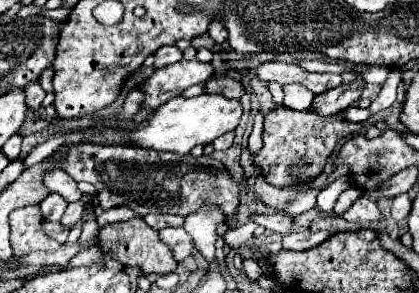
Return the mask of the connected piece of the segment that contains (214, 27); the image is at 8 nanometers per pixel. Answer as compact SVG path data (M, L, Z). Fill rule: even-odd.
M213 20L211 24L209 24L209 34L213 36L213 40L215 42L225 42L227 40L227 28L223 26L223 22L221 20Z

